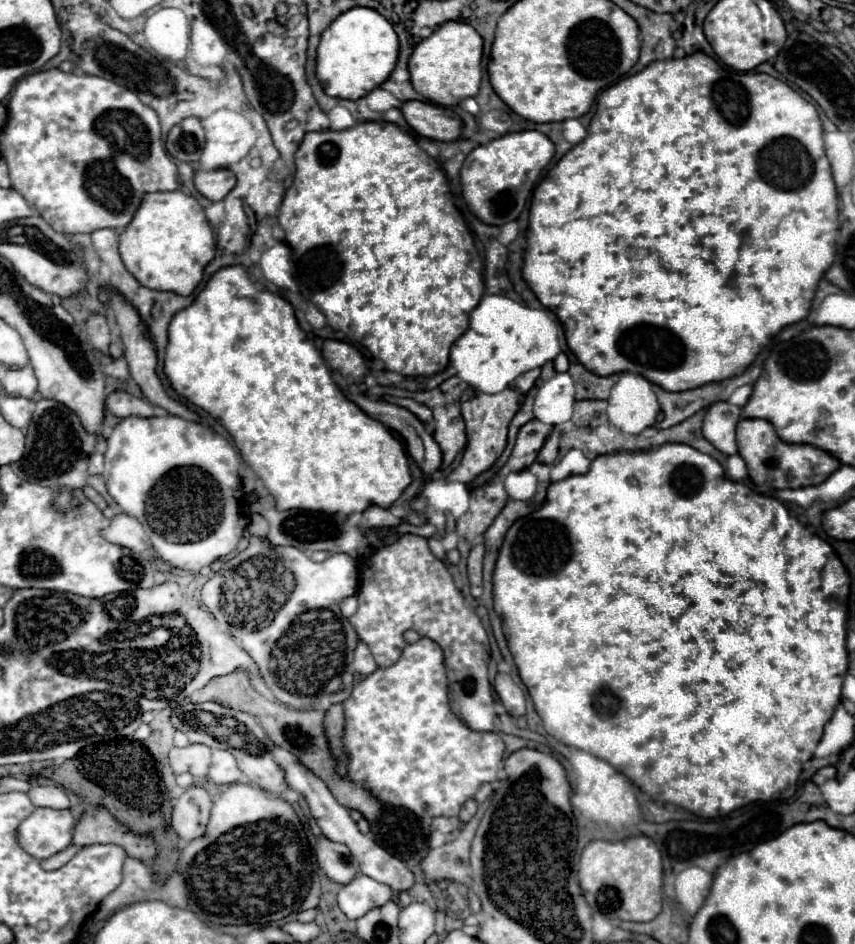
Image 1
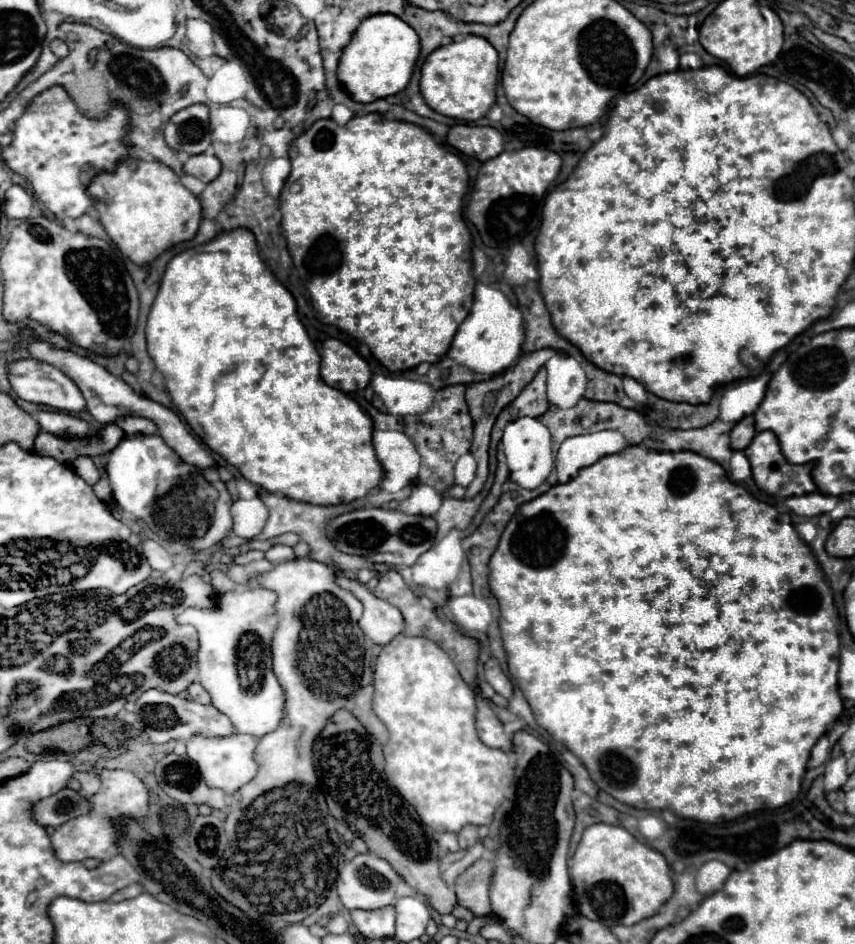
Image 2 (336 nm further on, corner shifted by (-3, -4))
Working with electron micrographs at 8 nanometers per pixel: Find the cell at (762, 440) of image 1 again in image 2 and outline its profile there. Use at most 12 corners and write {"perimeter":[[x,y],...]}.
{"perimeter":[[772,432],[744,450],[760,490],[816,492],[808,468],[788,464]]}

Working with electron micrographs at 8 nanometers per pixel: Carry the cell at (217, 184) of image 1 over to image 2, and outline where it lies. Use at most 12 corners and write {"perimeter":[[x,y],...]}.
{"perimeter":[[194,154],[184,162],[184,172],[204,182],[220,174],[220,160]]}

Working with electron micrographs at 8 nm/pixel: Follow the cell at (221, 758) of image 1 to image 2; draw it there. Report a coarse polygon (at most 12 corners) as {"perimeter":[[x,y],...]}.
{"perimeter":[[194,734],[186,754],[234,794],[258,772],[258,738]]}

